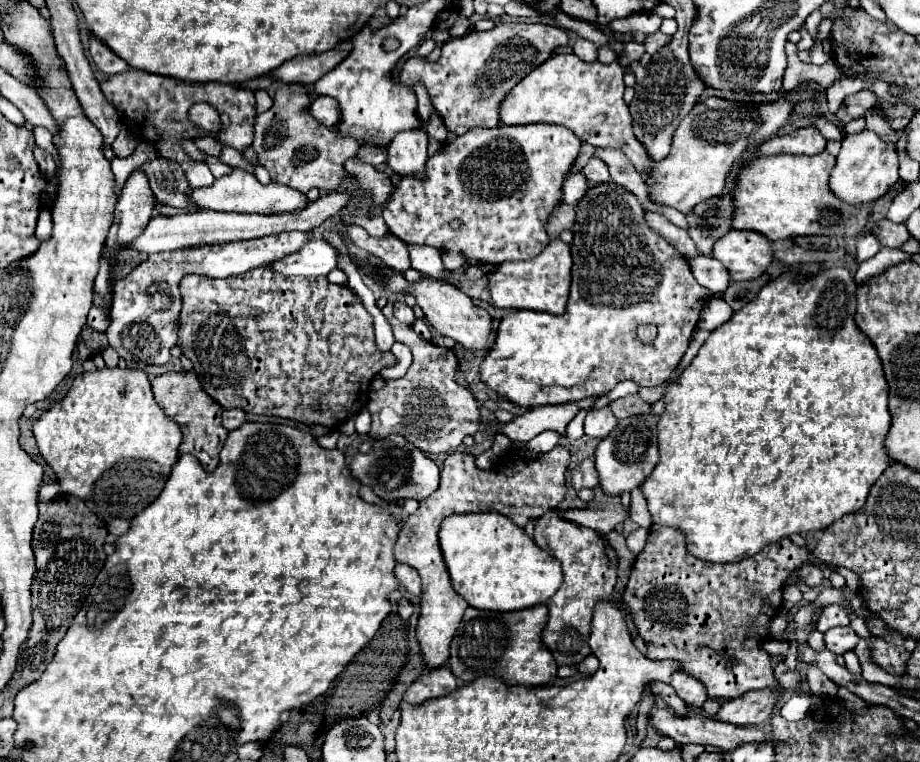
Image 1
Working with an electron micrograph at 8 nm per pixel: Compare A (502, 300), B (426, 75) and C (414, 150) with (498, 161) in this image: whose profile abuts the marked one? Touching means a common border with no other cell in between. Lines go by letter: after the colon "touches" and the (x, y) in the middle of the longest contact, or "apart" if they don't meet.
A: touches (526, 259)
B: touches (476, 127)
C: touches (416, 175)

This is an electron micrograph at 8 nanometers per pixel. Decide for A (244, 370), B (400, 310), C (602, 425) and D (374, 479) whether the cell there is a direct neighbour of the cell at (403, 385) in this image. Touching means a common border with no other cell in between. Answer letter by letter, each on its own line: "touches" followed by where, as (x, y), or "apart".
A: touches (368, 398)
B: touches (397, 318)
C: apart
D: touches (405, 439)

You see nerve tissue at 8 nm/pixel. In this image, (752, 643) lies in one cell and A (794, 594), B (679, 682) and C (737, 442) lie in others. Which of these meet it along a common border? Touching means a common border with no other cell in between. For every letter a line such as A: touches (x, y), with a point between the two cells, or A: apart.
A: touches (781, 595)
B: touches (697, 679)
C: touches (714, 561)

